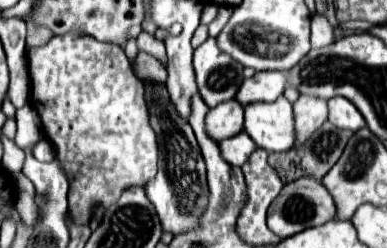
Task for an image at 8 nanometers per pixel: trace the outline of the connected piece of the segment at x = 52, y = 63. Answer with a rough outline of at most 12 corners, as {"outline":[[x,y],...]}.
{"outline":[[54,36],[26,52],[32,104],[88,224],[156,176],[124,50]]}

